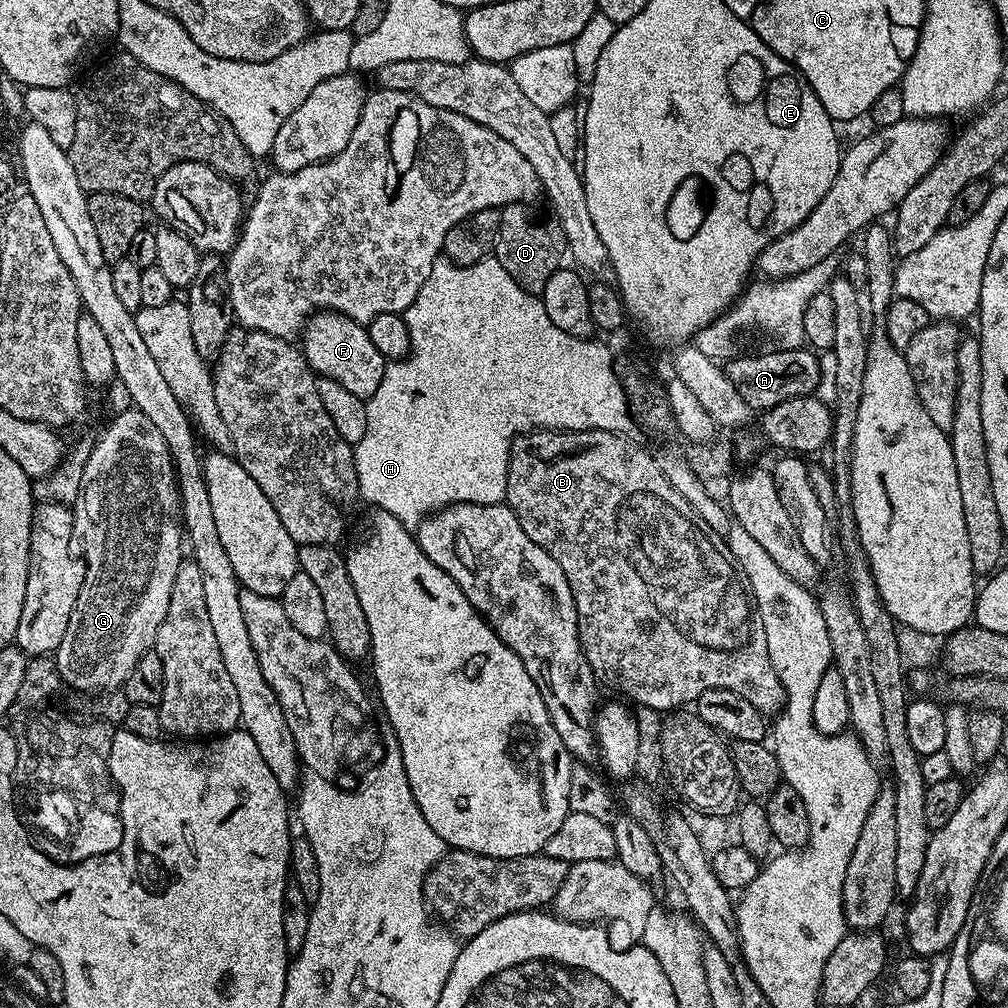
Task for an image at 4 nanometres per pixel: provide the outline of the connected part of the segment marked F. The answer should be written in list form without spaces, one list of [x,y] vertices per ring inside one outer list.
[[[321,310],[307,321],[307,328],[302,352],[313,373],[320,372],[316,374],[329,380],[337,380],[339,384],[346,386],[346,390],[350,390],[350,394],[361,398],[372,396],[374,390],[378,390],[384,377],[386,358],[374,346],[365,325]]]

